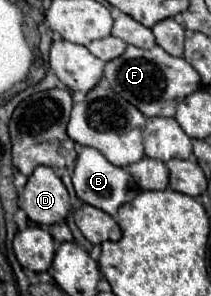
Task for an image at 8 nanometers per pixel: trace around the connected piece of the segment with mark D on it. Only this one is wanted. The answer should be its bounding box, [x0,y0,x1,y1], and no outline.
[19,166,71,226]

